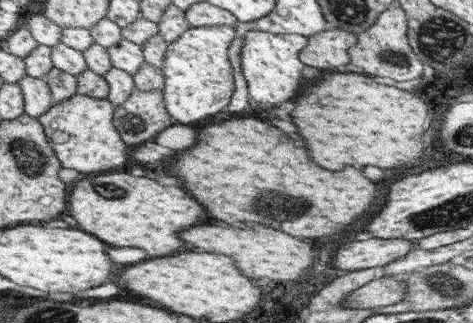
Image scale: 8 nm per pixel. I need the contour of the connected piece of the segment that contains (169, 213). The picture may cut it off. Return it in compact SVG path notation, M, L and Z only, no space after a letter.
M124 170L81 179L69 187L68 214L84 232L114 246L142 248L150 256L163 257L187 249L179 232L200 225L200 220L206 219L202 206L182 188L162 186L150 178L137 177Z

